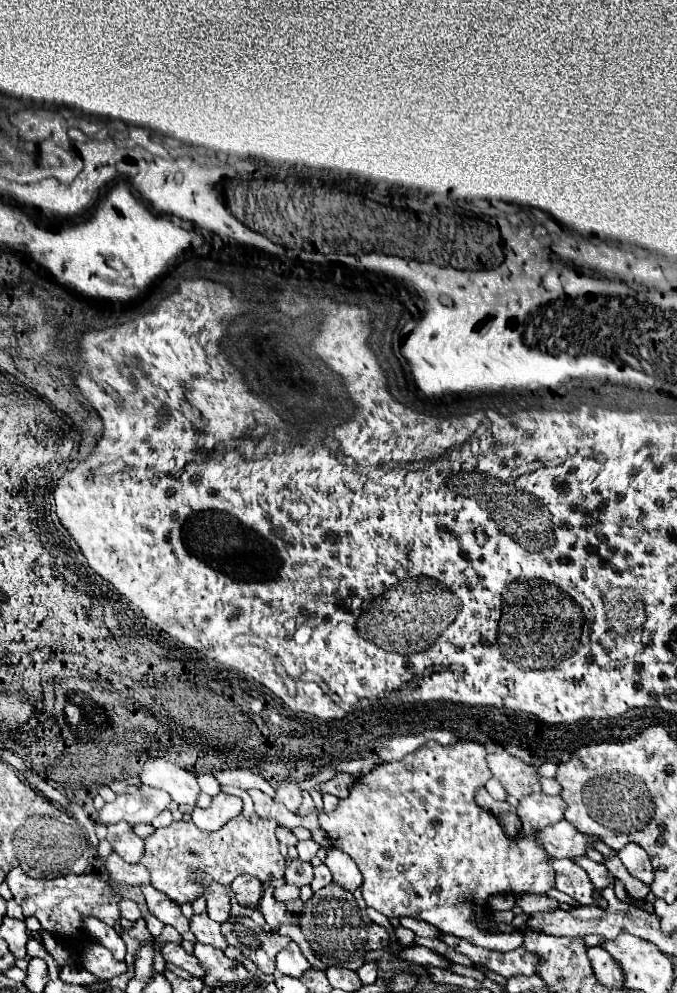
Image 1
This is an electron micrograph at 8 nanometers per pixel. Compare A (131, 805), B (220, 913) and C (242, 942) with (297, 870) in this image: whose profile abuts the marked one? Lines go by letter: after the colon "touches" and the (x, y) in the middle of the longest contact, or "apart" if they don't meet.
A: apart
B: apart
C: apart

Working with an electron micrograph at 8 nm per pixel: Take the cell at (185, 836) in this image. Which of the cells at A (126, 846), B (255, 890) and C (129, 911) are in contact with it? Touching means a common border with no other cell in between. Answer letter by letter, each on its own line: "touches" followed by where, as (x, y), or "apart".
A: touches (143, 850)
B: touches (248, 874)
C: apart

